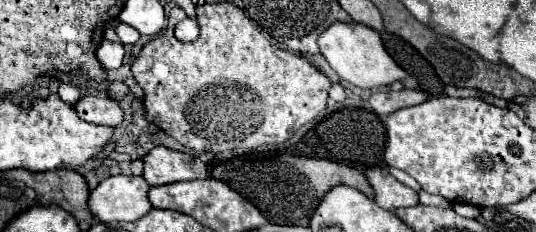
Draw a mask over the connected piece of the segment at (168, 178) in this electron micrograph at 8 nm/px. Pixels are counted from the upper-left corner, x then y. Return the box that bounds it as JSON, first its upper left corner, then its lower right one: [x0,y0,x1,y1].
[144,147,208,185]

